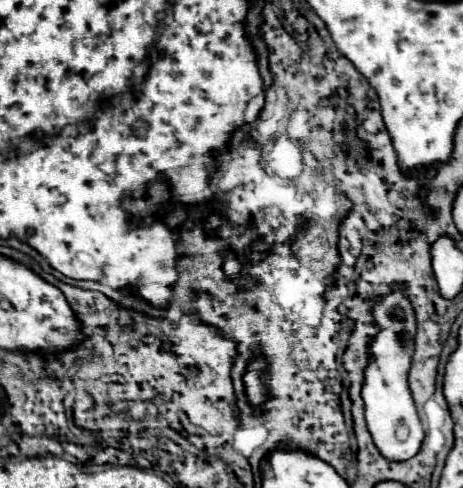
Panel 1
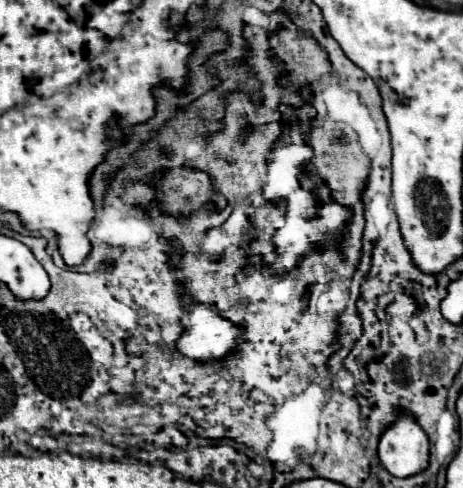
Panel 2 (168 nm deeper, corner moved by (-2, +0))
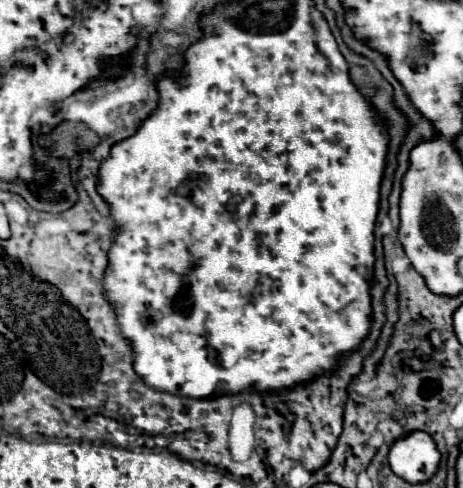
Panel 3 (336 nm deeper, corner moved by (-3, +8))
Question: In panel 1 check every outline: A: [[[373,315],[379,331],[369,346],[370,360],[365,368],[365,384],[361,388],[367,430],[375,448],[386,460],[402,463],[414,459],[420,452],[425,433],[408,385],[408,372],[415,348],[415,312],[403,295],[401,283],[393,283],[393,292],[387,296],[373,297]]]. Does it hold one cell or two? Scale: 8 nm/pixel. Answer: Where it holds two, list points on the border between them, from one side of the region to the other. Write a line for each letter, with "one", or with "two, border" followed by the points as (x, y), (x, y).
A: one

